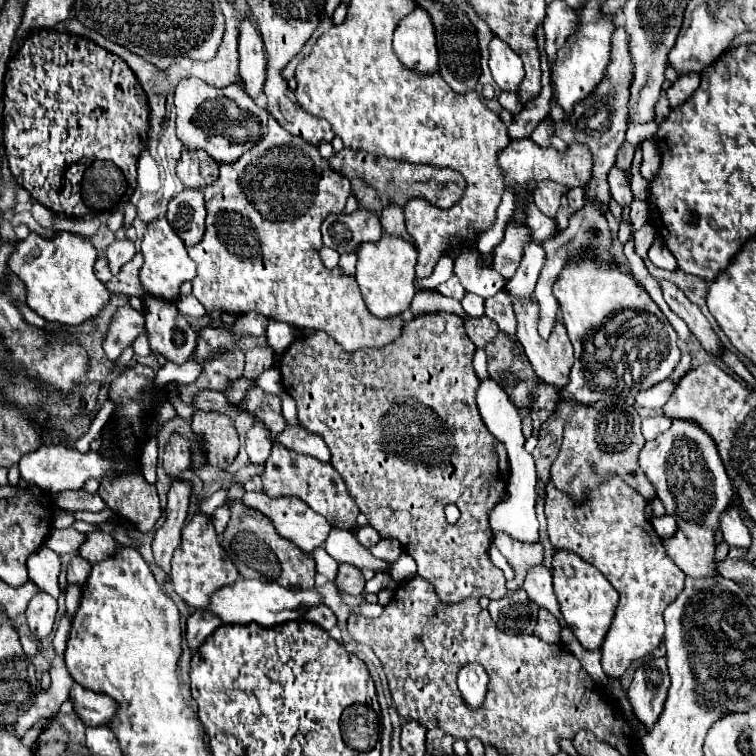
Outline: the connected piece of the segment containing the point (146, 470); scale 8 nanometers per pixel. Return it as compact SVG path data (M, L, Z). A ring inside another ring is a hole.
M156 437L149 439L143 446L140 462L143 477L152 485L156 485L156 465L158 460L158 441Z

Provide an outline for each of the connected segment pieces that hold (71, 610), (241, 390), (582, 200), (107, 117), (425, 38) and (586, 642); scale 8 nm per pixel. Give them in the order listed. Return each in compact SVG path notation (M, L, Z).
M68 585L64 591L66 593L66 615L68 615L68 619L74 619L74 613L78 611L80 591L82 591L80 585Z
M244 377L230 381L228 389L224 391L224 393L226 393L226 399L228 399L228 403L230 403L230 405L234 405L234 407L238 407L238 405L242 403L244 395L248 393L248 389L250 389L250 381L246 381Z
M574 187L568 191L568 201L572 209L582 209L582 205L586 205L586 197L584 197L584 189L582 187Z
M44 29L40 33L30 35L22 43L18 53L12 57L12 61L8 63L6 95L10 93L10 97L12 97L12 89L14 89L14 117L4 117L2 149L4 149L4 155L8 159L8 165L10 165L10 171L16 179L16 183L20 187L24 187L32 195L32 199L36 199L38 203L42 203L46 209L50 209L56 215L66 215L66 217L78 219L78 217L86 217L86 215L98 217L102 213L116 211L122 205L122 201L126 199L126 195L136 189L136 163L138 163L138 157L140 157L142 149L148 143L148 129L150 129L148 99L146 99L144 89L138 85L138 79L134 77L132 69L118 55L112 55L112 53L104 51L102 47L98 47L96 43L92 43L88 39L82 39L82 37L76 37L76 35L66 35L66 33L62 35L54 29L50 29L50 31Z
M416 7L400 21L394 31L394 51L402 65L416 73L430 75L438 71L436 33L424 9Z
M558 551L554 555L552 577L554 577L554 595L560 603L562 617L566 619L570 631L586 649L600 649L618 605L618 591L594 565L586 563L584 559L568 551Z

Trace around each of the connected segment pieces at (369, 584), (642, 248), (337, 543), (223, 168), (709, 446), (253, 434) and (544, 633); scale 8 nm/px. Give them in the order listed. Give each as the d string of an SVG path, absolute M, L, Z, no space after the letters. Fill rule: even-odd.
M377 572L371 580L366 582L364 590L365 594L377 594L384 588L395 590L396 587L396 582L391 578L391 576L389 576L388 573Z
M650 223L644 224L641 229L634 233L635 251L642 259L646 259L646 253L648 253L656 235L657 231Z
M332 529L328 539L324 541L324 549L338 563L350 563L350 565L354 565L358 569L370 567L374 571L386 571L388 569L388 563L378 561L366 547L362 547L358 543L358 539L352 535L352 531Z
M270 117L268 135L232 165L220 165L218 181L204 189L208 209L206 233L198 245L188 247L188 255L198 265L198 275L192 281L194 297L206 311L220 309L234 315L258 311L296 329L326 331L346 351L388 345L402 333L402 317L374 317L366 309L354 275L344 275L339 267L326 269L318 255L322 249L320 225L330 213L344 211L348 195L350 181L336 169L330 169L330 163L320 157L314 145L290 135Z
M672 421L672 427L656 439L646 441L640 453L640 467L664 501L666 513L678 521L678 533L664 539L666 553L688 577L718 575L714 557L714 533L722 511L728 507L734 489L726 475L718 447L708 433L702 433L694 421Z
M256 421L246 435L246 451L250 463L264 463L270 457L270 449L272 449L270 431L264 427L262 421Z
M540 609L538 625L536 625L534 635L540 637L546 643L552 643L552 645L560 643L560 625L558 625L558 619L548 609Z

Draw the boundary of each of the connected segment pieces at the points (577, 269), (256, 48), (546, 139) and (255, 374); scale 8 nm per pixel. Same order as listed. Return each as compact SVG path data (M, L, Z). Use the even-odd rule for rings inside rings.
M592 253L572 257L552 293L574 345L576 363L566 389L576 401L594 403L614 395L634 397L638 391L668 379L674 371L680 359L676 331L646 289L616 263L602 267Z
M246 17L246 21L240 21L238 25L238 51L244 89L252 99L256 99L266 79L266 51L252 17Z
M546 117L536 129L534 129L534 133L532 133L532 139L538 143L538 145L542 145L542 147L546 147L546 145L550 145L550 135L554 133L554 125L552 125L552 119L550 117Z
M271 346L252 348L252 351L246 353L244 377L250 381L256 381L262 371L272 367L272 359L274 359L274 351Z

